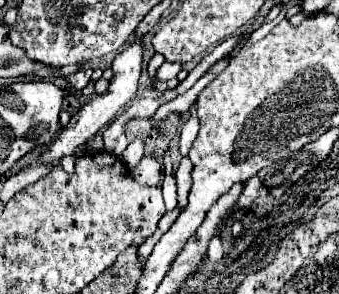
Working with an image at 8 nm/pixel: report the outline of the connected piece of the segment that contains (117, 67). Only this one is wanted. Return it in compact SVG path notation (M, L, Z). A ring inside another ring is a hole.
M139 39L127 47L123 53L119 53L113 61L113 81L109 83L107 93L97 95L95 99L91 99L89 103L85 103L69 121L69 125L55 137L55 141L49 145L49 149L41 155L41 161L59 161L65 155L73 155L83 143L87 143L93 135L97 135L109 121L115 119L117 111L123 109L137 93L137 81L141 75L141 55L143 55L143 45L139 43Z

